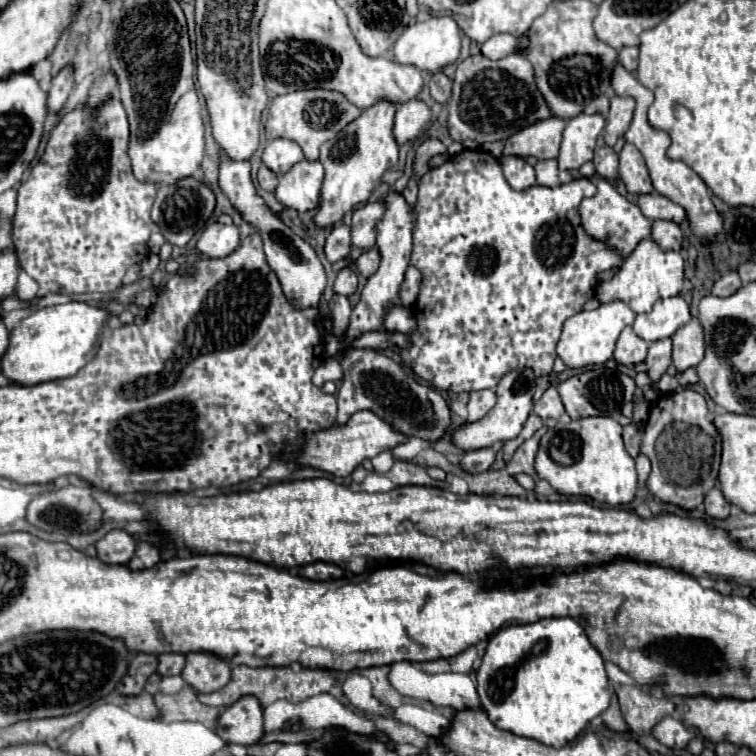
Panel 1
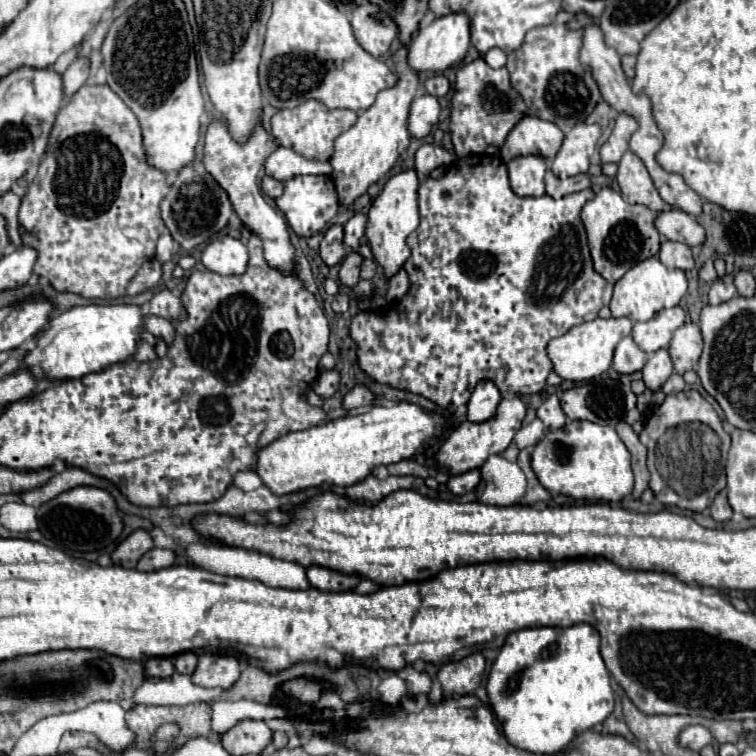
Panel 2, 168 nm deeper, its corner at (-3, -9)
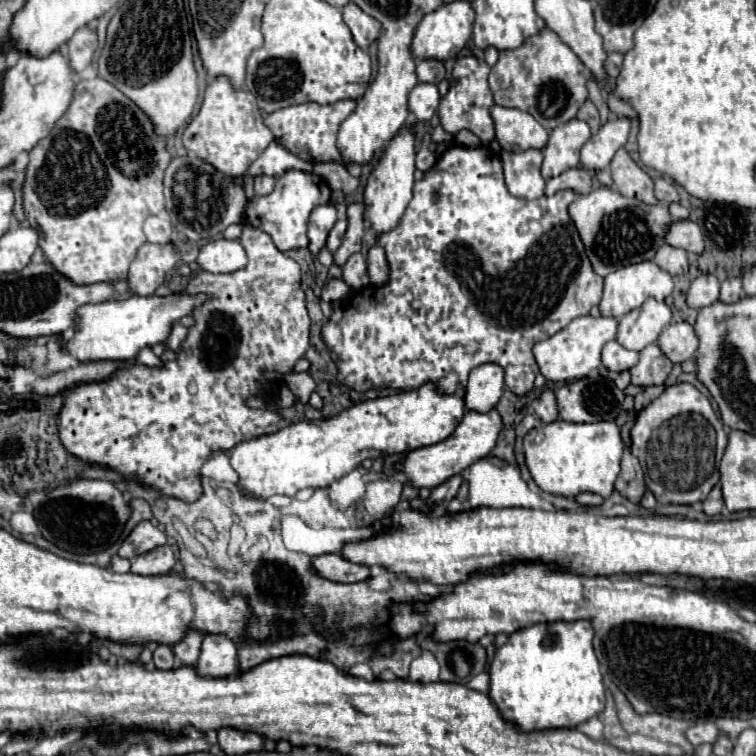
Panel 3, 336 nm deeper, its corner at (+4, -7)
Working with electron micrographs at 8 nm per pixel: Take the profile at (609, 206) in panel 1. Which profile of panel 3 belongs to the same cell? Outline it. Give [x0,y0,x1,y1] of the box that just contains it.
[568,187,674,277]

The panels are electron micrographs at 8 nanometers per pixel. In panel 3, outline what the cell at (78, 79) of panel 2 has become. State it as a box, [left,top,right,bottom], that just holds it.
[68,27,98,73]

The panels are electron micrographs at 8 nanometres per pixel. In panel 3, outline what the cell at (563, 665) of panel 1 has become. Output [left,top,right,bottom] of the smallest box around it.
[490,621,604,731]

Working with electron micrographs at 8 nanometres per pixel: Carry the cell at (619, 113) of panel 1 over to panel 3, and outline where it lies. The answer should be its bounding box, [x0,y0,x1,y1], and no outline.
[580,117,630,169]

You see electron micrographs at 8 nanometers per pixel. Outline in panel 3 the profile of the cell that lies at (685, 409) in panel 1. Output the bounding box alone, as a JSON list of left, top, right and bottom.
[630,383,728,505]

